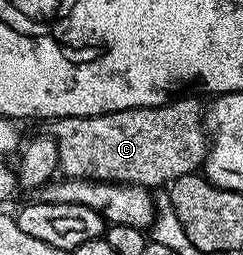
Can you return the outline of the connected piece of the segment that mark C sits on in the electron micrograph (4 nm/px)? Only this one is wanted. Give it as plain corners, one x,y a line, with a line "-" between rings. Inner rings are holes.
195,96
176,97
166,106
118,110
92,118
57,118
50,126
49,134
55,139
59,153
58,169
69,178
127,183
148,188
166,187
181,176
196,173
207,161
209,134
205,129
205,106

